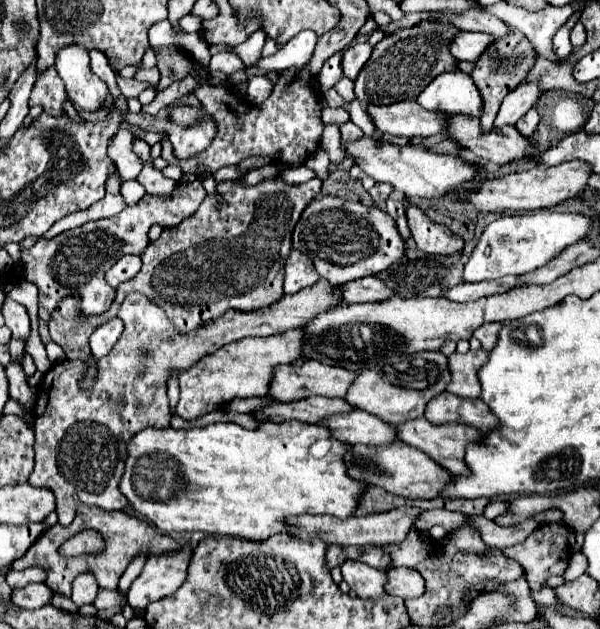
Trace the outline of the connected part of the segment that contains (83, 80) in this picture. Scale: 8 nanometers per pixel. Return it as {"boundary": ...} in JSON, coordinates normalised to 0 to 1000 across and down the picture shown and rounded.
{"boundary":[[[108,72],[95,81],[92,110],[108,132],[112,151],[122,164],[145,176],[168,173],[182,148],[178,135],[152,113],[148,81],[135,72]]]}

